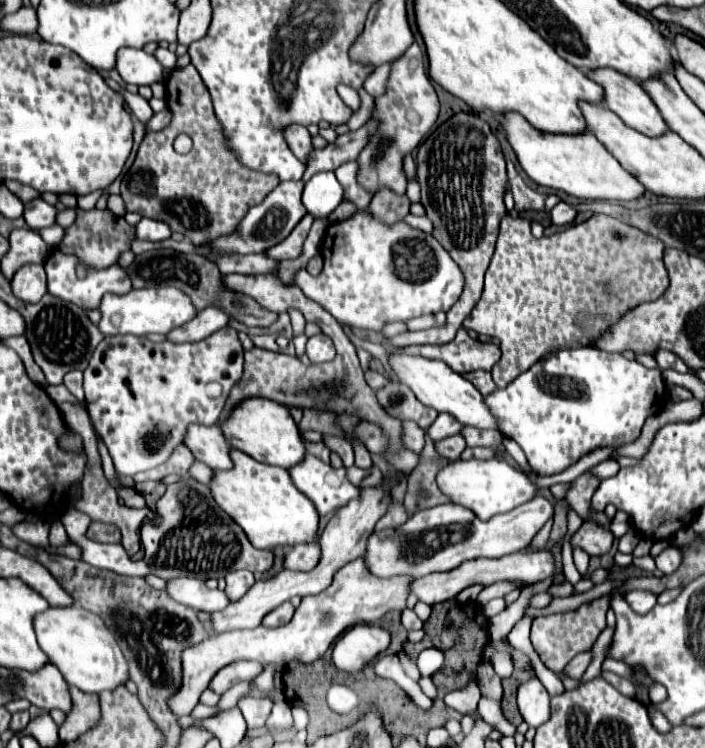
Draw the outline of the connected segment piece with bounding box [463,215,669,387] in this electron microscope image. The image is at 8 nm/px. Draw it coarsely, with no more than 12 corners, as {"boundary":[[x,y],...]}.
{"boundary":[[505,215],[463,321],[507,387],[669,287],[607,215],[541,239]]}

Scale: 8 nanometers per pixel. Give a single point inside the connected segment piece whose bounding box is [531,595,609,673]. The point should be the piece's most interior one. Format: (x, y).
(557, 638)

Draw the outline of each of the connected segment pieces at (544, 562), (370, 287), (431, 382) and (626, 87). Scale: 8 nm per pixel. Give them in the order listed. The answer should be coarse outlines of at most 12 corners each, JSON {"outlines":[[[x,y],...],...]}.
{"outlines":[[[549,551],[473,559],[409,585],[427,605],[453,599],[469,585],[543,581]],[[359,163],[359,211],[327,227],[321,275],[295,285],[339,323],[449,311],[457,263],[429,233],[365,215]],[[389,357],[423,405],[501,433],[483,395],[447,363]],[[617,71],[587,75],[605,107],[647,137],[669,131],[639,83]]]}

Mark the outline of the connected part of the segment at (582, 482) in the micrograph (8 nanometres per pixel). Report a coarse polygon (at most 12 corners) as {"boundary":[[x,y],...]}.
{"boundary":[[589,473],[577,477],[565,495],[583,521],[609,525],[601,511],[593,511],[591,495],[599,485]]}

